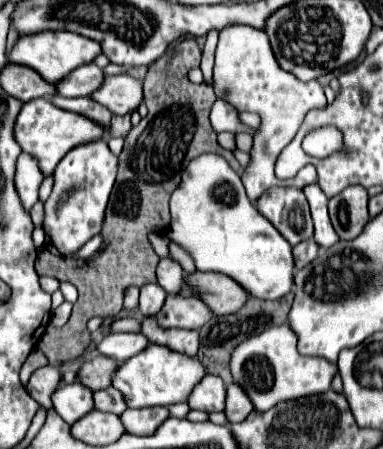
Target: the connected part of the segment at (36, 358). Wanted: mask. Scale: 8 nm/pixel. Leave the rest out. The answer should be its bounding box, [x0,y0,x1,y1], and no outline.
[21,348,47,386]

